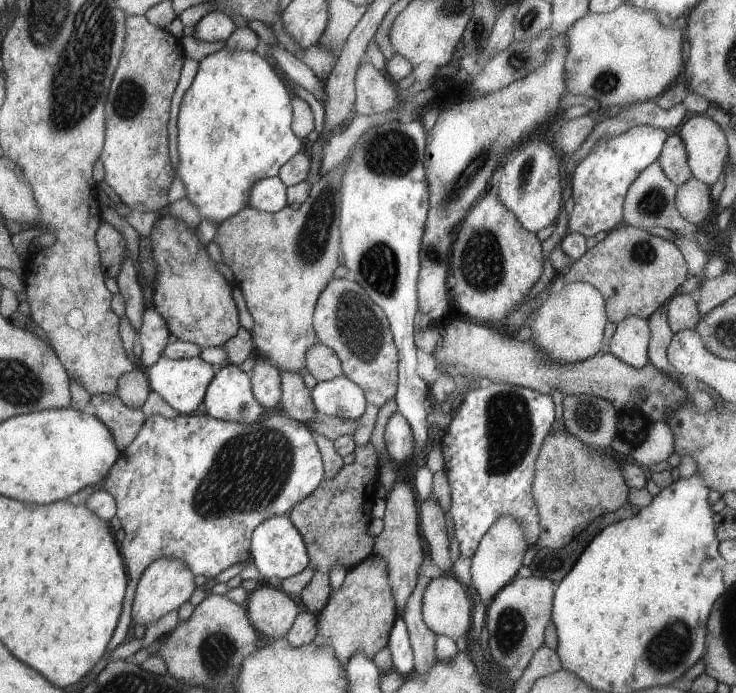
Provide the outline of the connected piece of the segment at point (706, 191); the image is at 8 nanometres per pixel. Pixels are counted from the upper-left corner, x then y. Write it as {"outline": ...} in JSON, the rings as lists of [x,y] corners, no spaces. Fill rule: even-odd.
{"outline":[[[695,176],[684,185],[677,187],[675,198],[678,212],[691,223],[700,224],[712,208],[711,188]]]}

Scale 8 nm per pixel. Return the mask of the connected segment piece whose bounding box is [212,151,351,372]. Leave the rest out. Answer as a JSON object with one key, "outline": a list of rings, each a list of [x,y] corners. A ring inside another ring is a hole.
{"outline":[[[350,151],[349,154],[340,164],[333,168],[328,174],[323,174],[312,186],[308,198],[301,204],[297,211],[292,211],[289,205],[286,205],[282,210],[275,213],[267,213],[266,211],[259,211],[254,207],[246,206],[240,212],[233,214],[231,217],[224,219],[219,224],[219,229],[217,230],[216,236],[214,238],[218,246],[222,249],[224,255],[224,264],[228,265],[230,269],[233,270],[233,274],[238,282],[238,286],[243,292],[248,310],[254,319],[254,327],[251,332],[253,336],[253,343],[256,344],[256,348],[268,357],[268,361],[272,362],[278,370],[285,371],[298,371],[305,372],[307,350],[311,348],[312,345],[318,343],[316,338],[315,327],[313,324],[315,306],[323,294],[323,290],[327,288],[330,282],[332,282],[332,274],[334,270],[338,268],[338,254],[340,254],[340,233],[338,230],[338,224],[341,224],[340,218],[340,188],[343,188],[341,183],[343,182],[343,176],[347,170],[347,165],[351,160]]]}

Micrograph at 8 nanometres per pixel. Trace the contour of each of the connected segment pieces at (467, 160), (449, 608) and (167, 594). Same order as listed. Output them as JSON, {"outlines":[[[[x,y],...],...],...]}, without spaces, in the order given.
{"outlines":[[[[554,35],[551,50],[547,61],[540,65],[534,72],[518,79],[500,90],[478,94],[472,102],[456,104],[444,112],[439,111],[439,116],[434,127],[426,136],[426,162],[424,162],[426,178],[430,191],[430,208],[424,225],[424,236],[422,237],[420,260],[421,269],[418,277],[418,308],[423,312],[425,320],[438,320],[446,314],[450,308],[448,294],[446,294],[446,278],[448,278],[448,266],[450,264],[450,248],[453,248],[454,232],[460,222],[464,222],[468,211],[474,207],[474,202],[482,192],[486,192],[488,180],[496,166],[501,164],[500,154],[504,154],[512,147],[520,144],[521,138],[531,136],[535,126],[540,126],[548,120],[548,116],[554,117],[558,112],[558,100],[567,92],[566,85],[566,62],[567,62],[567,37]]],[[[452,574],[433,578],[423,596],[423,619],[436,635],[457,640],[472,626],[472,601]]],[[[176,557],[157,558],[147,566],[143,576],[139,578],[131,612],[133,624],[135,626],[137,624],[148,625],[153,628],[166,614],[176,612],[196,590],[194,578],[196,578],[196,574],[182,559]]]]}

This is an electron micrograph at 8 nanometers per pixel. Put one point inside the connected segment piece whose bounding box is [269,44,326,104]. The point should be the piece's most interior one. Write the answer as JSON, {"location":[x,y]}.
{"location":[298,72]}

